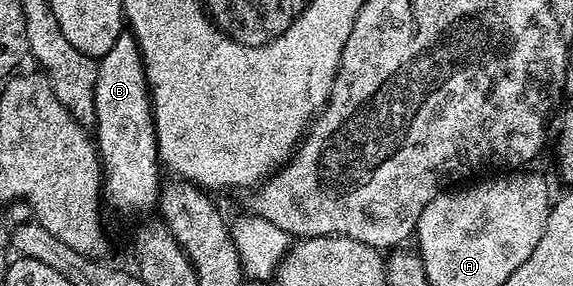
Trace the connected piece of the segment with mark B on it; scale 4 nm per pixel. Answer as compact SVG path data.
M133 35L116 37L116 45L97 60L96 121L92 128L102 165L102 194L107 208L122 215L154 211L158 205L160 160L154 128L154 104L146 82L146 65Z

